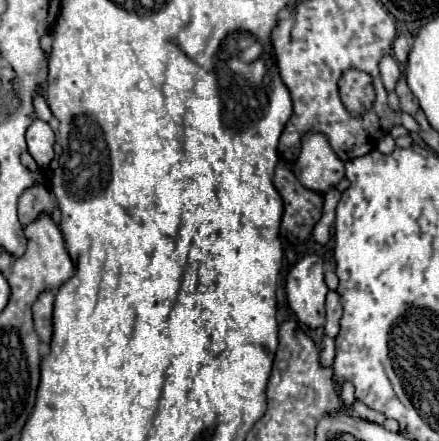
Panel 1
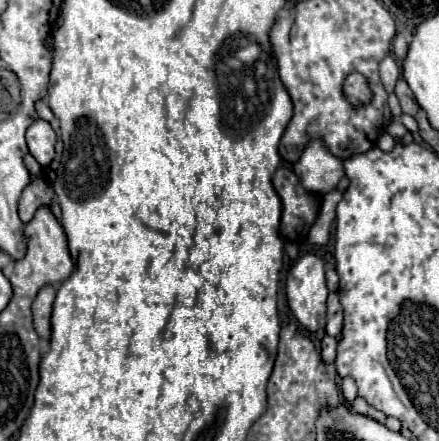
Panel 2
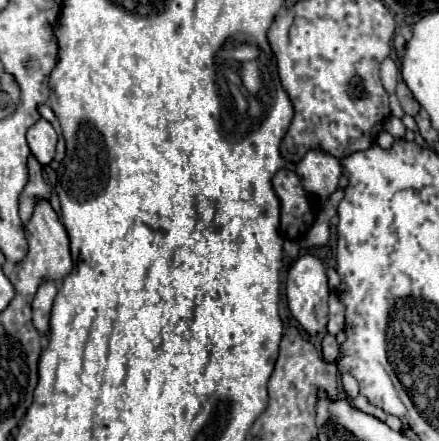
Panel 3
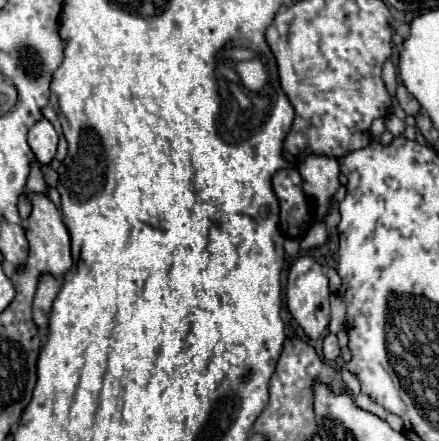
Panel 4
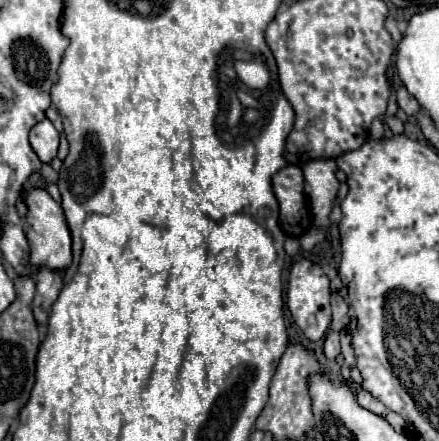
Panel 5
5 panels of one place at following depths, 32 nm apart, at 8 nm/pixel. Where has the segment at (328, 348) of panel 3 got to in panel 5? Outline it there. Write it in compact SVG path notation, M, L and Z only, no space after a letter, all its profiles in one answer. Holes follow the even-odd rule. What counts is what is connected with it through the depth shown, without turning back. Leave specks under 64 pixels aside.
M328 330L326 342L324 342L324 354L328 360L336 358L340 354L340 334L334 330Z

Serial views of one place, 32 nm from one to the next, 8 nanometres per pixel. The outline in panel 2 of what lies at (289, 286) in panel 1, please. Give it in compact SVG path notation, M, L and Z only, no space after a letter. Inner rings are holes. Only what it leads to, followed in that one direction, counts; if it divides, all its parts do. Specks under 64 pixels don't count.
M304 254L290 268L286 278L286 298L292 314L308 332L326 326L328 286L324 264L318 256Z

